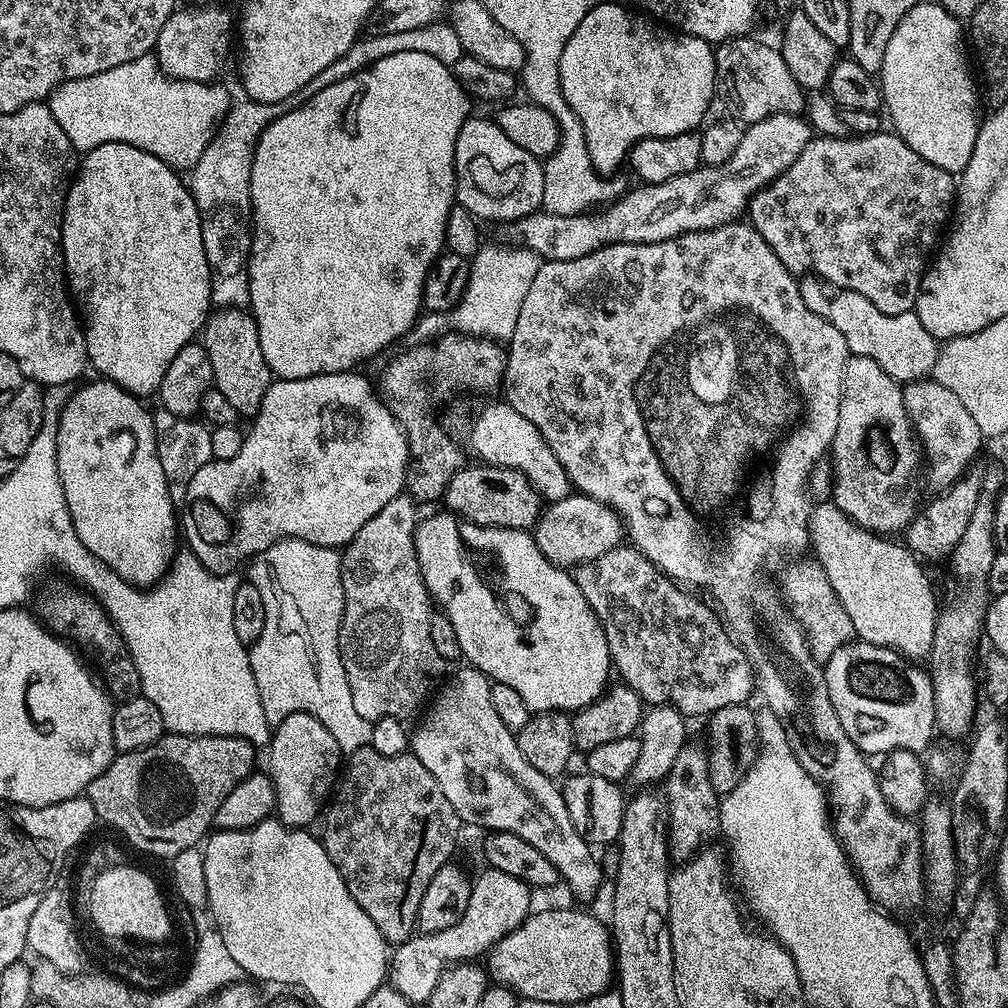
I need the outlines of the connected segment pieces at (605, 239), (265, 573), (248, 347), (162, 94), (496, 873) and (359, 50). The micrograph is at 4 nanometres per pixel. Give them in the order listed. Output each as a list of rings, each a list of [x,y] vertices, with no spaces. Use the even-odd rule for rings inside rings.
[[[775,112],[744,128],[738,150],[734,150],[724,164],[701,166],[690,174],[670,178],[670,182],[641,183],[629,187],[623,196],[587,214],[563,216],[543,210],[531,212],[507,225],[508,236],[512,239],[509,241],[522,242],[523,247],[539,253],[544,260],[569,260],[582,258],[606,244],[662,242],[687,232],[701,232],[731,224],[745,215],[755,192],[794,166],[794,158],[806,150],[812,139],[812,125],[803,115]]]
[[[279,540],[274,546],[257,552],[252,557],[247,565],[247,568],[249,567],[247,579],[254,586],[258,586],[258,594],[262,594],[262,606],[266,606],[266,626],[262,626],[262,634],[250,645],[248,657],[250,658],[250,666],[254,670],[254,682],[258,682],[258,698],[262,698],[262,710],[266,714],[269,725],[278,725],[287,716],[295,712],[305,712],[314,718],[318,718],[318,722],[322,722],[322,726],[326,726],[326,730],[330,730],[330,734],[334,734],[334,742],[338,742],[341,753],[350,754],[354,750],[371,745],[372,721],[362,718],[362,714],[358,714],[357,708],[354,707],[354,694],[350,690],[350,682],[346,678],[346,670],[340,657],[340,623],[344,613],[344,591],[342,590],[342,578],[340,577],[340,558],[341,553],[337,549],[318,546],[305,540]]]
[[[222,308],[213,311],[204,321],[202,343],[210,358],[214,387],[226,397],[230,406],[234,406],[234,410],[241,417],[255,417],[260,411],[262,398],[272,385],[274,377],[262,354],[258,326],[251,311],[244,308]]]
[[[145,54],[137,60],[122,62],[122,66],[114,66],[114,70],[77,80],[63,80],[46,103],[52,111],[54,122],[62,126],[62,134],[70,138],[77,153],[83,154],[106,142],[122,142],[154,154],[171,168],[191,170],[198,158],[202,158],[214,129],[228,115],[228,110],[234,103],[234,96],[231,96],[220,82],[209,86],[199,80],[174,80],[171,76],[165,76],[156,63],[155,55]]]
[[[485,867],[483,871],[480,877],[477,875],[473,879],[470,902],[466,902],[466,914],[462,914],[454,926],[448,930],[417,934],[395,945],[390,956],[387,979],[392,988],[398,990],[398,994],[402,994],[402,998],[406,998],[413,1006],[427,1005],[446,966],[483,957],[492,945],[523,924],[533,911],[533,893],[529,885],[497,868]]]
[[[437,22],[428,28],[415,28],[414,30],[402,30],[401,32],[377,31],[376,36],[357,38],[348,50],[332,65],[326,66],[302,89],[305,97],[313,96],[315,92],[321,92],[326,86],[338,82],[347,76],[353,76],[355,72],[363,72],[368,65],[386,58],[390,54],[400,54],[406,50],[418,50],[422,54],[430,54],[430,58],[438,58],[438,62],[449,66],[456,64],[458,58],[466,55],[458,34],[452,28],[451,23]]]

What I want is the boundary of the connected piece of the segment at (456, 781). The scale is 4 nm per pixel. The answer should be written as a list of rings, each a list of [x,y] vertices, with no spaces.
[[[463,666],[452,677],[447,677],[448,685],[431,701],[432,709],[424,716],[417,732],[410,736],[412,755],[434,774],[434,782],[442,786],[450,806],[460,815],[465,825],[477,824],[483,830],[509,832],[518,834],[530,846],[534,846],[558,870],[561,881],[576,896],[588,900],[600,888],[600,864],[592,857],[593,845],[588,844],[581,836],[576,835],[574,822],[570,822],[570,813],[566,811],[564,793],[553,777],[542,774],[522,758],[518,750],[515,735],[506,730],[506,725],[494,711],[494,702],[490,702],[492,684],[483,672],[471,666]]]

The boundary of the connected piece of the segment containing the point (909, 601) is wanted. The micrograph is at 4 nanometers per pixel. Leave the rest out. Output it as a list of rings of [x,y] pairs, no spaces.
[[[824,500],[825,502],[818,505],[818,503],[811,509],[810,518],[808,522],[808,535],[811,551],[816,552],[815,559],[822,568],[823,572],[827,574],[830,579],[830,584],[834,587],[834,592],[842,602],[843,609],[846,610],[846,614],[850,617],[853,633],[859,638],[864,640],[867,644],[882,645],[884,648],[892,648],[900,655],[907,657],[914,662],[923,661],[922,658],[927,659],[932,652],[932,644],[934,638],[934,630],[936,629],[936,617],[938,615],[938,605],[936,606],[936,598],[932,590],[932,586],[923,570],[924,567],[921,561],[913,555],[907,548],[907,545],[897,542],[894,543],[890,538],[884,537],[879,533],[874,533],[865,530],[862,527],[857,526],[836,504],[833,504],[830,500]]]

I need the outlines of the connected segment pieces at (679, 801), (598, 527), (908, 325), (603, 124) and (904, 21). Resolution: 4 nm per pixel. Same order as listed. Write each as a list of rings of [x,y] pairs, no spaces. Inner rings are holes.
[[[689,743],[674,758],[674,766],[670,769],[662,784],[662,795],[666,801],[668,814],[668,854],[673,861],[683,862],[692,859],[697,852],[713,843],[712,839],[720,832],[721,797],[714,790],[708,773],[708,754],[703,747]]]
[[[571,494],[561,501],[549,503],[534,527],[538,550],[559,568],[575,569],[575,564],[588,566],[608,552],[617,551],[626,536],[626,529],[616,511],[607,504],[583,494]]]
[[[805,275],[799,281],[802,299],[806,306],[828,319],[846,340],[849,353],[870,358],[898,382],[911,382],[931,377],[938,351],[937,337],[931,336],[916,317],[915,311],[906,314],[882,314],[870,298],[862,298],[857,292],[833,291],[819,276]]]
[[[596,3],[590,10],[590,14],[586,14],[586,18],[582,18],[582,22],[578,22],[578,30],[574,30],[574,34],[570,34],[570,42],[566,42],[566,50],[562,50],[562,62],[560,63],[562,94],[566,94],[566,102],[570,102],[574,114],[578,114],[578,118],[582,122],[582,130],[586,130],[586,144],[587,149],[590,150],[590,160],[594,162],[594,166],[601,174],[615,173],[619,169],[616,167],[620,163],[623,165],[627,161],[628,153],[631,152],[632,147],[646,138],[666,138],[674,134],[682,134],[683,132],[699,129],[705,123],[704,115],[707,114],[708,107],[712,104],[712,96],[715,97],[717,95],[716,53],[709,41],[697,36],[686,36],[679,30],[661,26],[659,23],[656,23],[657,25],[647,24],[646,21],[639,20],[636,16],[631,16],[631,14],[636,14],[629,11],[627,7],[625,8],[620,4]]]
[[[917,2],[898,22],[898,30],[894,30],[890,42],[886,42],[886,54],[878,73],[882,108],[886,116],[888,111],[893,124],[891,127],[896,135],[904,139],[906,146],[910,146],[914,154],[922,154],[926,162],[953,174],[963,172],[966,162],[970,162],[970,154],[974,154],[974,142],[982,123],[982,100],[978,95],[978,84],[973,73],[972,76],[968,73],[970,56],[962,39],[960,24],[961,21],[942,6]]]

